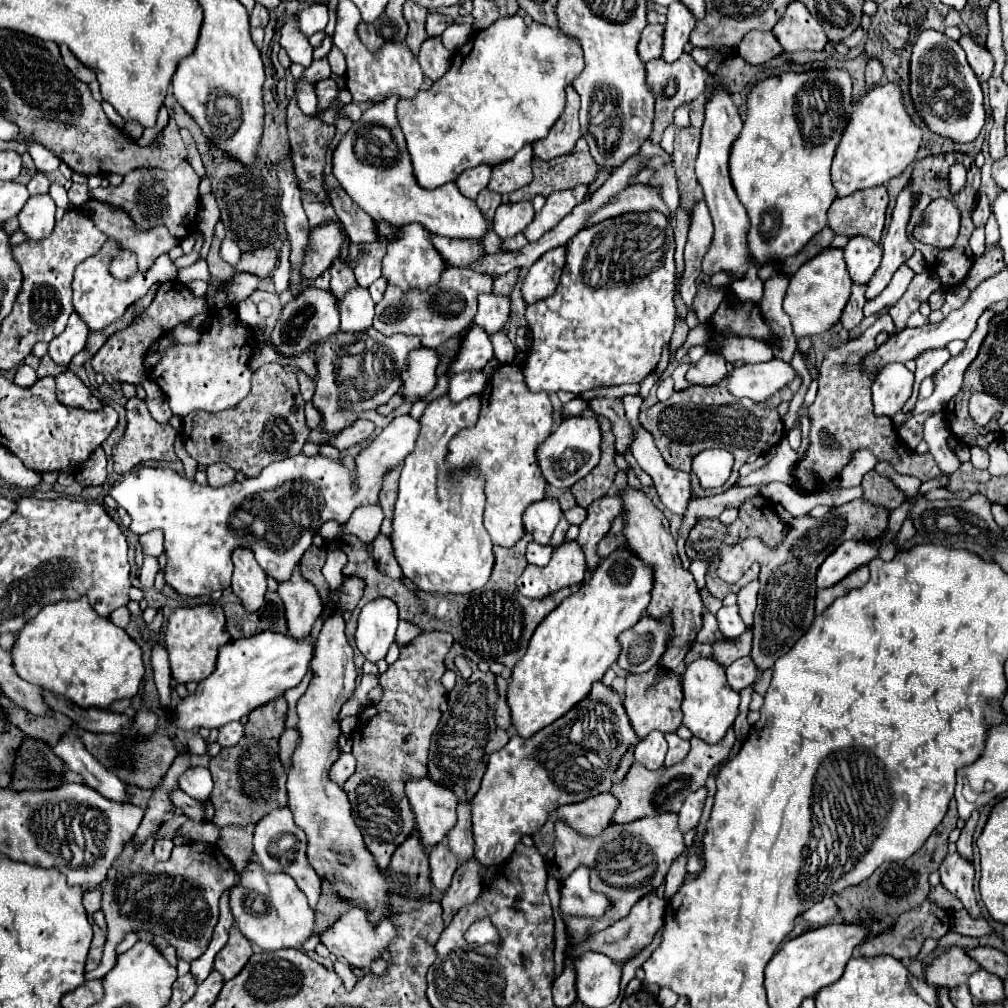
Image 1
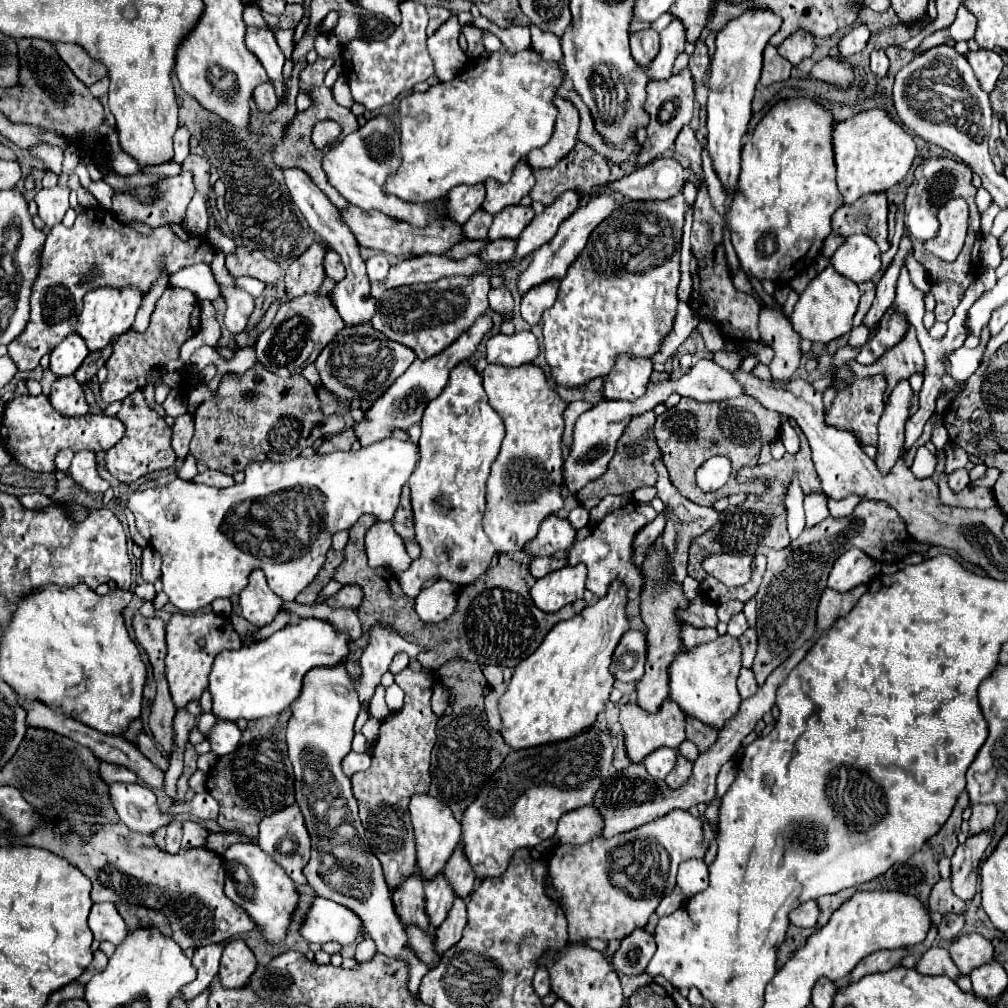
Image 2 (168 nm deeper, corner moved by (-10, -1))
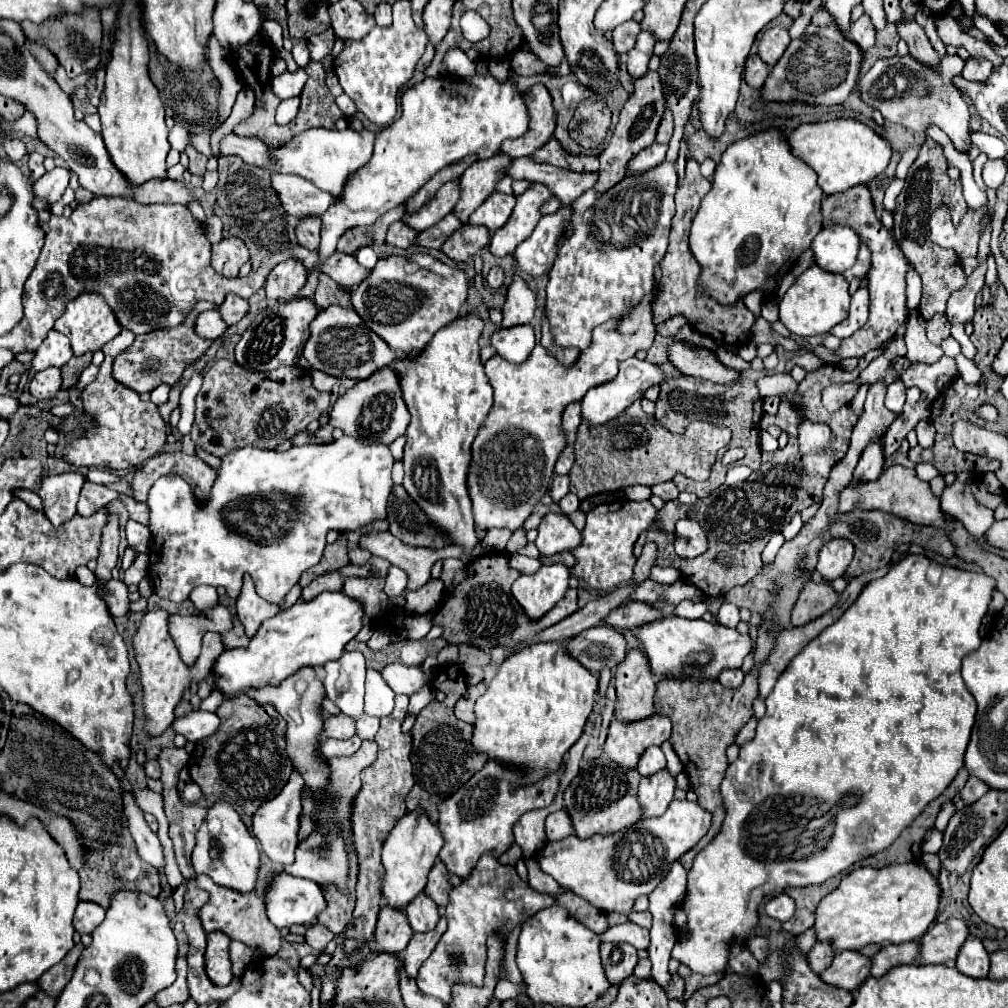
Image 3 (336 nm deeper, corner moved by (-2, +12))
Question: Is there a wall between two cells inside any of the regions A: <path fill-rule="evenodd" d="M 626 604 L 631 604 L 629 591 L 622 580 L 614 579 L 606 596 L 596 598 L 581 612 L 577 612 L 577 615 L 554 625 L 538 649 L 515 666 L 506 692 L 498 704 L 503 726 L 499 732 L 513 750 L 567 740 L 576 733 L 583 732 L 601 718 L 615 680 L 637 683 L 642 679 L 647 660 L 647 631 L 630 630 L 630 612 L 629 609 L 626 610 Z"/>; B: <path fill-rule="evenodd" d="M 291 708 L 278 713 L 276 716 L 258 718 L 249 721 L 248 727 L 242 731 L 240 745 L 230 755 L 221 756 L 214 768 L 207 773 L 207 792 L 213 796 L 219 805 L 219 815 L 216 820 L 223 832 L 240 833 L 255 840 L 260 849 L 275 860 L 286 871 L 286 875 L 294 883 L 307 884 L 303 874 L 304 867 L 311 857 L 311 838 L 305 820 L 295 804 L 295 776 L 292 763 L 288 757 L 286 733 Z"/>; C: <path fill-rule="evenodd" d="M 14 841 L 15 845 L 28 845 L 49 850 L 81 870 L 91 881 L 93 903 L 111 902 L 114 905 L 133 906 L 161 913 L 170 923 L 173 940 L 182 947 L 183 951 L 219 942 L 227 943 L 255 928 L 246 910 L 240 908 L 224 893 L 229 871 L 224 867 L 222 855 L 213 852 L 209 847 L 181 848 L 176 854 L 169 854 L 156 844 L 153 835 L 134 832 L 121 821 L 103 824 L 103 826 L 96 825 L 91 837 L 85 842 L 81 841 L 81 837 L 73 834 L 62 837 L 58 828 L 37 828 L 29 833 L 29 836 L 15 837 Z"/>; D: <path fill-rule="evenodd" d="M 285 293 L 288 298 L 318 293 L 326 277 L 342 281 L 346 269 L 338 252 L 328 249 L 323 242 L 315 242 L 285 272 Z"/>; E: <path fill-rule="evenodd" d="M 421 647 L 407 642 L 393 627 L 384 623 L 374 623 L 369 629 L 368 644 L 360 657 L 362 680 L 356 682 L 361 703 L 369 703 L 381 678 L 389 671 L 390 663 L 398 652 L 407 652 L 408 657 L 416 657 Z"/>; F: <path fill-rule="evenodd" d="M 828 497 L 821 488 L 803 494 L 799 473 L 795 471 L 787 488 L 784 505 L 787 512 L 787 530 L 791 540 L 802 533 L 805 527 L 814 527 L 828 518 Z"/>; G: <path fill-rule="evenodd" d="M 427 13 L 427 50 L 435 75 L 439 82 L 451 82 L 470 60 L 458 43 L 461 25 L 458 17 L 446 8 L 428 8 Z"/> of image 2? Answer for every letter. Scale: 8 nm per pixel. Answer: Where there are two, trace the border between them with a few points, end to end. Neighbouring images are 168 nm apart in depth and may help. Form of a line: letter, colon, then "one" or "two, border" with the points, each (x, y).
A: two, border (629, 631), (626, 631), (621, 636), (612, 654), (610, 671), (615, 679)
B: two, border (294, 803), (267, 815), (258, 824), (258, 834), (255, 840)
C: one
D: two, border (328, 249), (323, 260), (326, 276)
E: one
F: two, border (805, 495), (802, 500), (802, 506), (806, 526)
G: two, border (453, 15), (440, 27), (427, 37)

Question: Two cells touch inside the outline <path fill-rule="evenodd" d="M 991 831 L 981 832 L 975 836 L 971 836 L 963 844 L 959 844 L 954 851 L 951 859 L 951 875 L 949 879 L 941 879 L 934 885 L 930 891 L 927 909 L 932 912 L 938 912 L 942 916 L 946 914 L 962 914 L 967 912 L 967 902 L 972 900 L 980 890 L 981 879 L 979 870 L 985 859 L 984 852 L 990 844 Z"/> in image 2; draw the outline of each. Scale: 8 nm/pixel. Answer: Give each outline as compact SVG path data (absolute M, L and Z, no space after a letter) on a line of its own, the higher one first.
M991 831L971 836L959 844L951 859L951 888L955 896L968 902L980 890L979 870L985 859L984 852L990 844Z
M941 879L930 891L927 909L938 912L942 916L946 914L962 914L967 912L967 902L955 896L951 888L950 879Z

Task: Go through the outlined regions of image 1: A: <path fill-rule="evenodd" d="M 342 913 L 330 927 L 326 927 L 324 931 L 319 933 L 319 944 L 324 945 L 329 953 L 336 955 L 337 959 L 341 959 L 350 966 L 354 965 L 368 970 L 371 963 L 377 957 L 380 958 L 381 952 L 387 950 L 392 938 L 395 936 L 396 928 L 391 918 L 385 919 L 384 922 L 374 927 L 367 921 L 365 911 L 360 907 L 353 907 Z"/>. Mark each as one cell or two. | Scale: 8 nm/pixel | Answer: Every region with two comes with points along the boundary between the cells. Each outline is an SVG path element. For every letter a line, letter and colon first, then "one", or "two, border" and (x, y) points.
A: one

